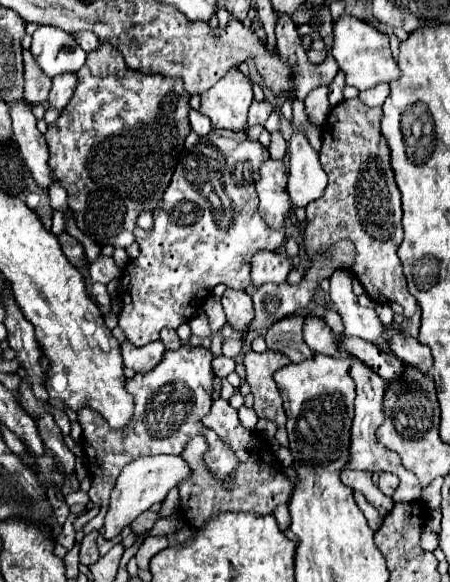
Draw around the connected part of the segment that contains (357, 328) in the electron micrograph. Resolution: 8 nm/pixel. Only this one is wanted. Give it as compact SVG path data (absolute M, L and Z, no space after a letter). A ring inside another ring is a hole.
M335 271L331 275L329 297L335 311L341 315L347 337L361 337L369 343L379 345L383 341L385 327L379 321L375 309L361 307L351 289L351 275L347 271Z

